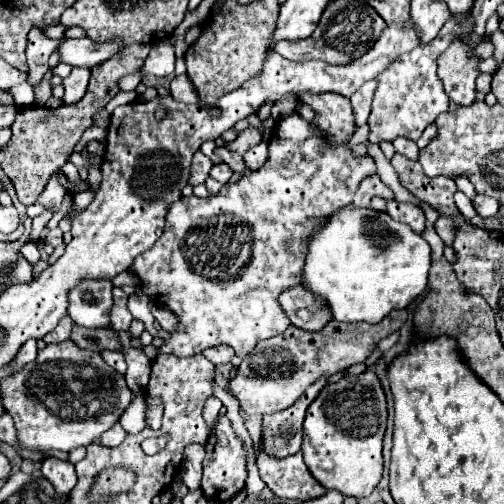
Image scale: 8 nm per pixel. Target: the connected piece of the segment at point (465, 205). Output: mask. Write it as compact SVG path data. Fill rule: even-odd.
M457 191L456 194L454 194L454 204L458 206L458 210L464 214L464 216L474 216L474 208L472 208L472 204L470 204L472 200L470 198L466 198L464 194L462 194L461 191Z

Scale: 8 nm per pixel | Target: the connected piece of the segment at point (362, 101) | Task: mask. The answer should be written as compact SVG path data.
M376 80L364 82L352 96L352 110L354 110L354 124L356 126L364 126L368 120L368 112L370 112L370 104L372 104L372 94L376 88Z

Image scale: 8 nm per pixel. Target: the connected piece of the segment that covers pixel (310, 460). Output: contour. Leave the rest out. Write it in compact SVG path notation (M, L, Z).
M366 370L360 376L342 376L338 382L326 384L316 400L308 406L306 420L304 420L304 462L312 476L326 488L338 490L344 496L364 498L370 496L372 490L378 486L382 478L382 440L386 432L388 408L386 408L386 394L372 370Z

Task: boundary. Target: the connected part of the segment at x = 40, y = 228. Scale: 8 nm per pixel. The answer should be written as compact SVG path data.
M47 210L33 219L32 231L31 231L32 238L42 236L45 227L47 223L50 221L50 219L52 218L53 214L54 214L53 211Z

